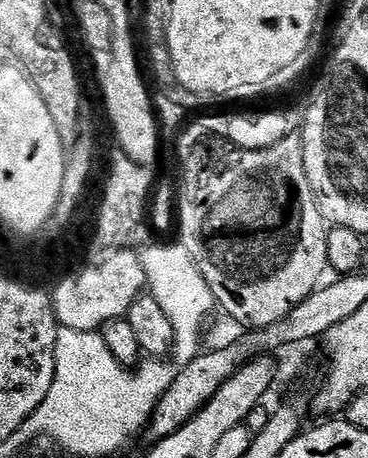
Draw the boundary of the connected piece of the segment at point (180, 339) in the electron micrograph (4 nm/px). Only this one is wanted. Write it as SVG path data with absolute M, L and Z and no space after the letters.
M157 243L154 247L146 246L140 252L143 261L143 269L145 270L145 282L151 288L151 293L155 297L155 301L159 301L159 306L167 313L167 317L171 317L171 325L175 325L175 341L173 342L172 362L177 362L178 368L186 367L192 359L202 350L201 347L201 330L205 327L205 318L212 311L215 311L215 300L211 289L207 285L207 281L203 281L203 277L199 273L199 269L195 265L195 261L185 252L184 247L169 243Z

